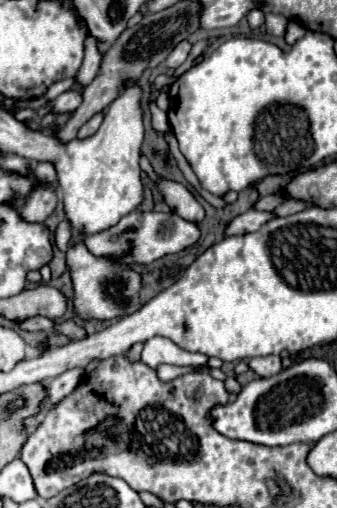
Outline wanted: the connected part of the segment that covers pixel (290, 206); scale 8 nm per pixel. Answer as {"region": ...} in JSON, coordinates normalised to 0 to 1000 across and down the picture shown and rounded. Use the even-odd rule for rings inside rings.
{"region":[[[855,394],[837,406],[825,406],[813,417],[819,417],[819,425],[861,425],[861,421],[878,421],[878,417],[908,413],[914,406],[926,406],[926,402],[896,398],[896,394]]]}

